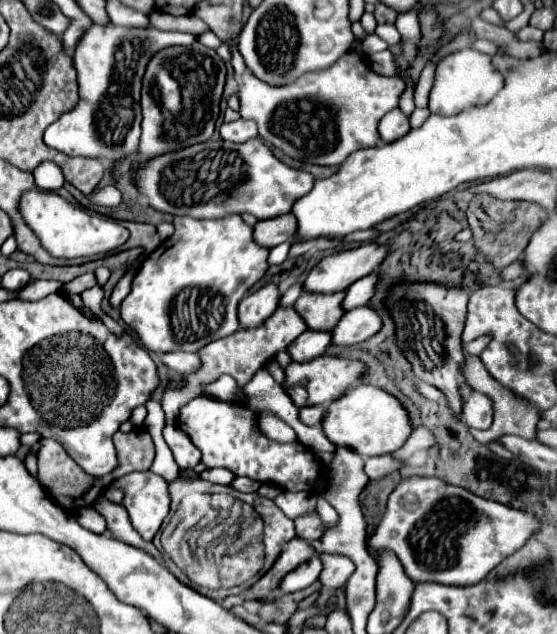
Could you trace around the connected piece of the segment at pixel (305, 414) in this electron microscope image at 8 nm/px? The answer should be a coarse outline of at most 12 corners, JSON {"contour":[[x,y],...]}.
{"contour":[[323,405],[303,407],[299,417],[305,425],[321,425]]}

